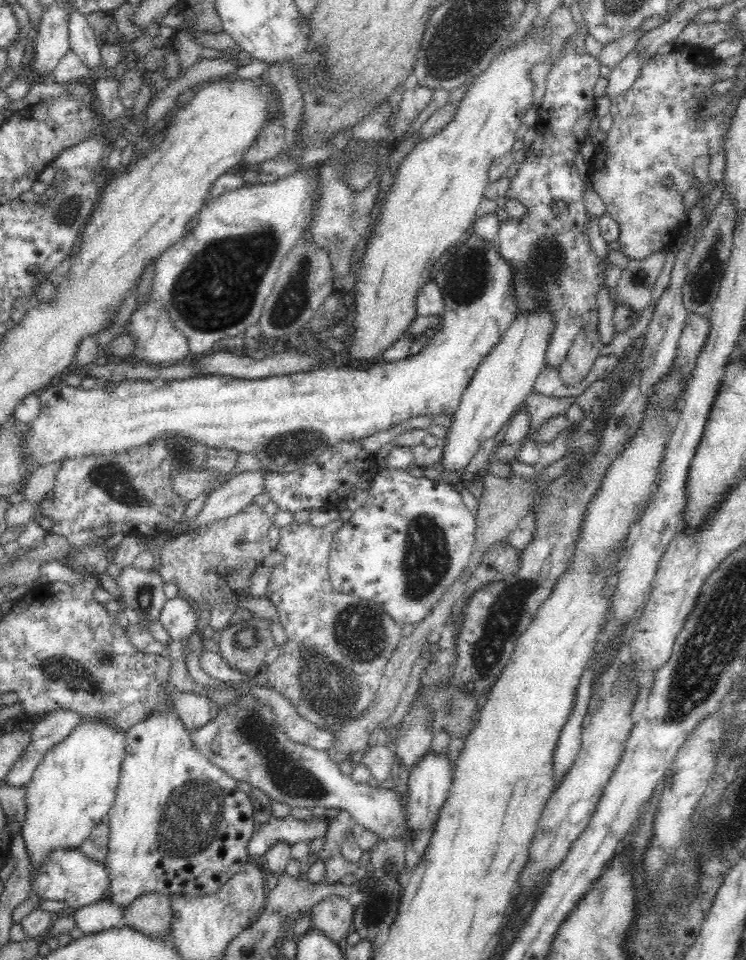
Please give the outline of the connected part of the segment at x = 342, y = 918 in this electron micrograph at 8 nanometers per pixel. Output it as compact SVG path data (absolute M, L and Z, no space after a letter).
M330 896L310 908L313 928L321 930L332 942L338 944L353 930L355 906L346 898Z

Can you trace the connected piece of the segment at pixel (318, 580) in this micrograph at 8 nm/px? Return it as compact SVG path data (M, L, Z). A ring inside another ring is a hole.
M338 518L324 527L314 527L310 522L306 522L305 524L292 522L290 525L284 526L284 528L279 528L280 542L278 546L276 546L275 551L282 554L283 560L280 564L272 566L269 585L267 590L263 593L263 595L268 597L272 601L272 604L276 606L279 622L282 624L285 636L288 639L288 642L281 647L280 654L274 659L274 662L266 665L267 674L263 676L263 680L268 686L282 693L292 703L292 706L296 708L302 718L309 720L312 724L315 724L321 729L334 729L347 721L356 719L370 706L376 691L379 689L380 679L382 678L386 663L403 638L401 636L401 626L398 625L388 613L384 612L384 609L380 608L378 603L361 599L354 595L344 593L337 594L334 587L332 587L329 578L329 553L335 533L342 525L343 522Z

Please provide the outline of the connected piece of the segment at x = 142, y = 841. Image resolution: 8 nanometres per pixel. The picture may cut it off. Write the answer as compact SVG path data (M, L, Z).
M170 700L165 711L154 711L148 718L133 724L126 732L126 744L124 760L122 760L119 784L116 790L115 800L112 808L108 811L106 819L99 822L90 833L90 836L79 846L80 851L96 862L103 862L110 877L109 892L110 900L120 905L123 910L137 897L147 892L162 893L169 898L170 895L207 895L217 891L228 879L231 879L243 866L254 861L248 854L247 844L252 836L257 807L250 794L246 794L238 788L238 781L220 768L214 766L200 751L196 749L190 731L180 720L174 702Z

